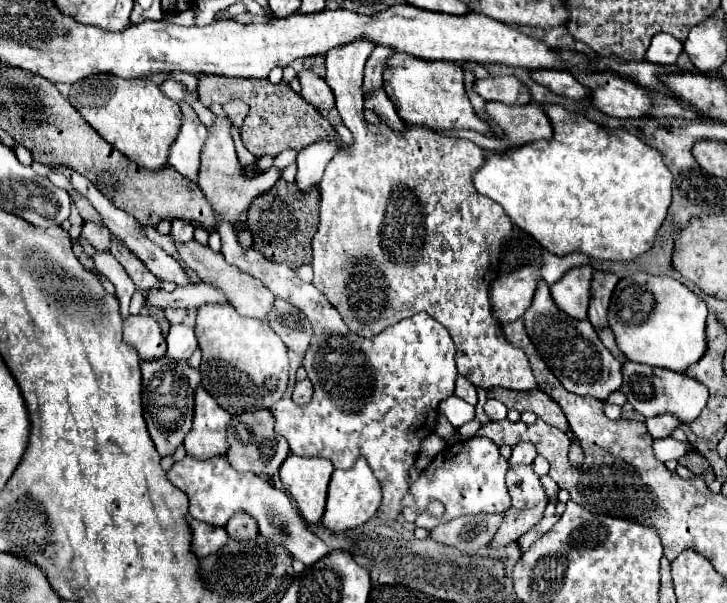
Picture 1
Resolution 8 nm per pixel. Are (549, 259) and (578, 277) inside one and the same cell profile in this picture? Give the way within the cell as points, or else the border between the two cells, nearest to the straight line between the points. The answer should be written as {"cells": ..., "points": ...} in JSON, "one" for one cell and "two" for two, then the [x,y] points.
{"cells":"two","points":[[549,285],[558,282],[568,270],[589,265]]}

